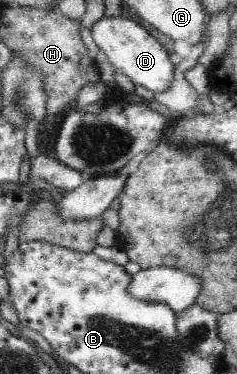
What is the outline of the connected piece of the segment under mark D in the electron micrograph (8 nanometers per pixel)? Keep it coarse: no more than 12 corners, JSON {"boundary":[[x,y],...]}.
{"boundary":[[101,17],[91,30],[113,67],[156,94],[176,65],[138,21]]}

